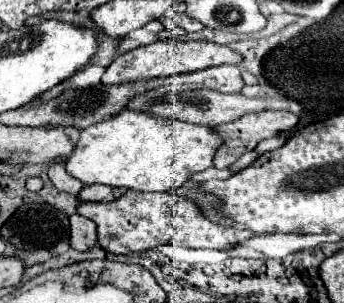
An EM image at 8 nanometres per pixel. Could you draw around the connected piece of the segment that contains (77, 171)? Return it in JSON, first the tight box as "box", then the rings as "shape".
{"box":[66,112,222,192],"shape":[[[120,112],[104,122],[92,124],[80,132],[78,144],[66,160],[66,172],[82,184],[106,184],[112,188],[130,188],[140,192],[164,192],[182,186],[192,174],[212,166],[216,148],[222,138],[210,126],[198,126],[178,120],[162,120],[144,112]]]}

